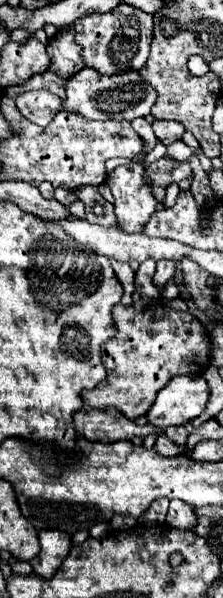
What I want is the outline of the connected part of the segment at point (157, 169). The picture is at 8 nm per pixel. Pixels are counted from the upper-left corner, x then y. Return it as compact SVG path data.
M161 158L147 170L147 180L151 182L152 193L158 201L163 201L169 184L177 184L191 176L191 172L183 172L179 162L173 162L169 158Z

